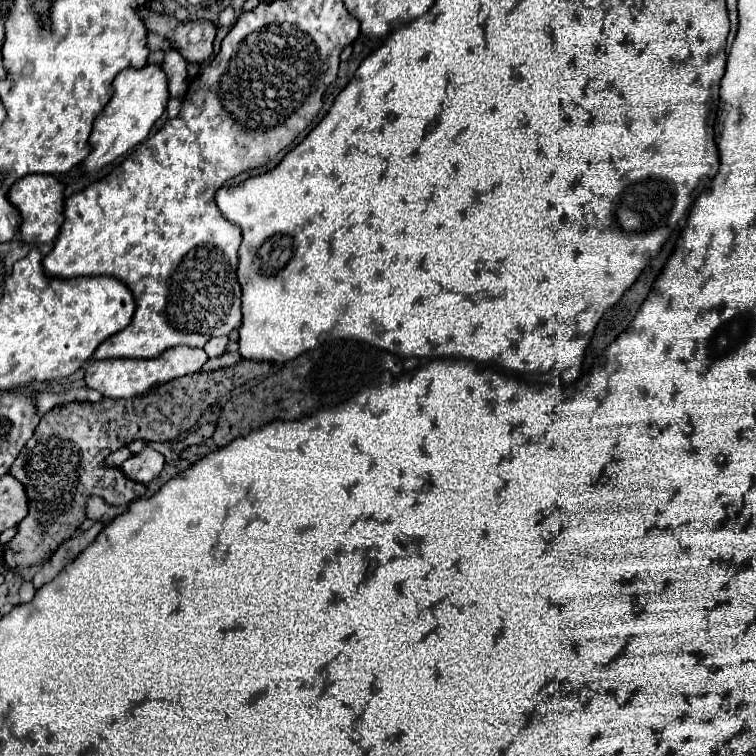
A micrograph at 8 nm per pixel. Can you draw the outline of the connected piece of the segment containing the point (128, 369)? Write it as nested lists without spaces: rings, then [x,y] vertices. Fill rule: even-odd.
[[[174,346],[166,352],[162,352],[162,356],[158,358],[108,358],[108,360],[92,360],[86,368],[84,374],[84,382],[88,388],[98,390],[102,396],[108,398],[134,398],[140,396],[148,390],[152,390],[158,384],[164,384],[168,380],[192,374],[202,370],[202,366],[206,364],[208,356],[202,348],[192,348],[192,346]]]

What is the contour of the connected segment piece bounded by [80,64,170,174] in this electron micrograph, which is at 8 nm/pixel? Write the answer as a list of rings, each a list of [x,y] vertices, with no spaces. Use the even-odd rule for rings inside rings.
[[[148,64],[140,70],[126,68],[124,72],[120,72],[116,76],[112,86],[114,86],[114,96],[108,102],[108,106],[102,110],[102,114],[94,120],[94,128],[88,138],[90,154],[80,164],[84,174],[92,174],[92,172],[102,170],[104,166],[108,166],[110,162],[114,162],[122,154],[136,148],[140,142],[144,142],[150,128],[154,126],[154,122],[166,110],[166,102],[170,98],[166,74],[156,64]]]

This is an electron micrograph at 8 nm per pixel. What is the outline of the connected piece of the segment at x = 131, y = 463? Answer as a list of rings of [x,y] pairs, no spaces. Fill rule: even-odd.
[[[144,448],[136,452],[132,458],[128,458],[120,468],[130,480],[148,484],[152,478],[160,474],[162,466],[164,466],[164,456],[152,448]]]

